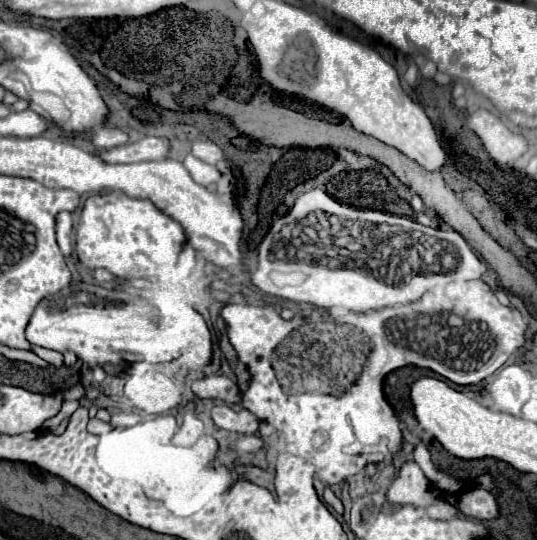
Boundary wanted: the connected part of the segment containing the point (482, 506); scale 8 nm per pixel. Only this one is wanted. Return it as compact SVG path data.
M481 488L467 490L459 496L457 504L465 516L471 516L477 520L493 520L499 516L497 500L489 490L481 490Z

